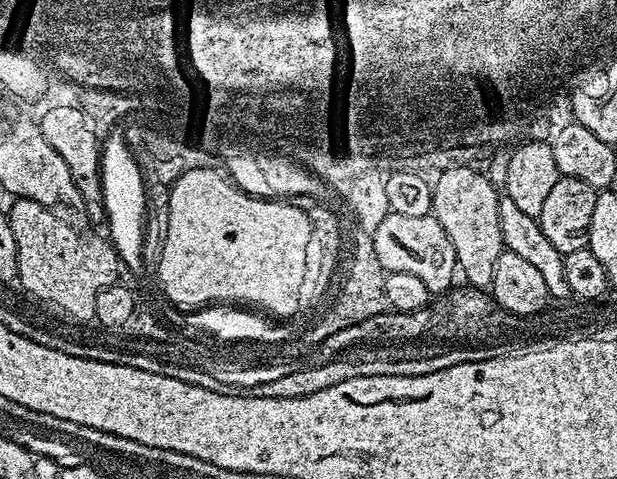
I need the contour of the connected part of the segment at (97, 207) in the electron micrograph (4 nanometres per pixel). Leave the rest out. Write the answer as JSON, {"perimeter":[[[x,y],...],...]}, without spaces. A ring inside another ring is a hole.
{"perimeter":[[[52,103],[49,104],[49,109],[38,117],[38,124],[43,138],[62,155],[63,162],[70,169],[74,184],[82,195],[82,213],[85,213],[94,224],[103,226],[106,220],[100,166],[102,140],[94,133],[94,127],[87,115],[78,107],[64,107]]]}

